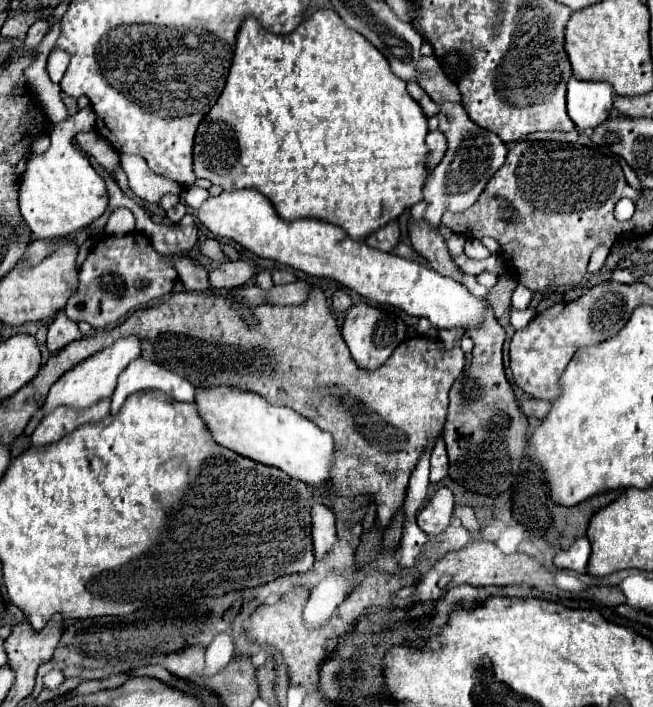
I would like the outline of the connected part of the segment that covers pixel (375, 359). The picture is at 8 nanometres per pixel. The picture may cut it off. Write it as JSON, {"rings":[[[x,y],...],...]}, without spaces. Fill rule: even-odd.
{"rings":[[[355,303],[349,311],[347,311],[347,317],[343,321],[343,339],[353,355],[353,359],[361,365],[361,367],[367,367],[367,369],[375,369],[379,367],[381,363],[387,361],[387,357],[395,351],[395,347],[399,343],[403,343],[405,339],[405,323],[401,317],[397,317],[395,313],[389,313],[389,311],[383,311],[383,309],[377,309],[373,305],[367,305],[367,303]]]}

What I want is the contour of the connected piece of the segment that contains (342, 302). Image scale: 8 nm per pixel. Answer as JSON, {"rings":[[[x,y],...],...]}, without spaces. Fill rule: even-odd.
{"rings":[[[337,289],[337,291],[333,293],[333,309],[335,309],[335,311],[343,313],[343,311],[347,311],[351,305],[353,305],[353,303],[351,303],[351,297],[349,297],[343,289]]]}

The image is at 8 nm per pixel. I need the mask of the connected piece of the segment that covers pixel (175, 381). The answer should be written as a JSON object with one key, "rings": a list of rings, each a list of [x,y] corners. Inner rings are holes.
{"rings":[[[139,357],[139,359],[131,361],[127,365],[127,369],[119,375],[117,389],[115,389],[113,401],[111,401],[111,413],[115,415],[131,393],[137,393],[143,389],[159,389],[165,395],[173,397],[175,401],[183,401],[183,403],[195,401],[195,387],[187,379],[179,377],[177,373],[173,373],[157,363],[151,363],[143,357]]]}

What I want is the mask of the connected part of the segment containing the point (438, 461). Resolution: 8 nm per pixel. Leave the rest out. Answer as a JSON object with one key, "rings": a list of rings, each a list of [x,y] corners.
{"rings":[[[439,437],[431,455],[431,483],[439,483],[443,477],[447,477],[447,451],[445,441]]]}

